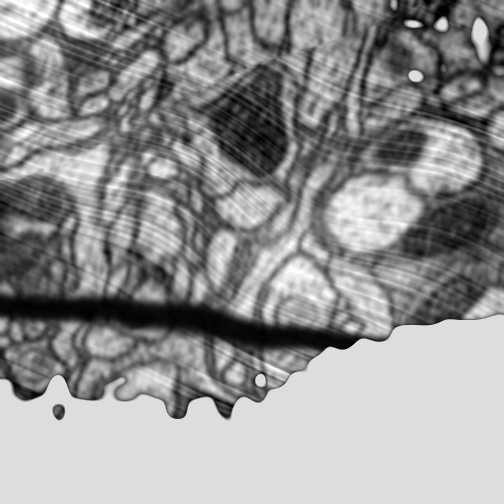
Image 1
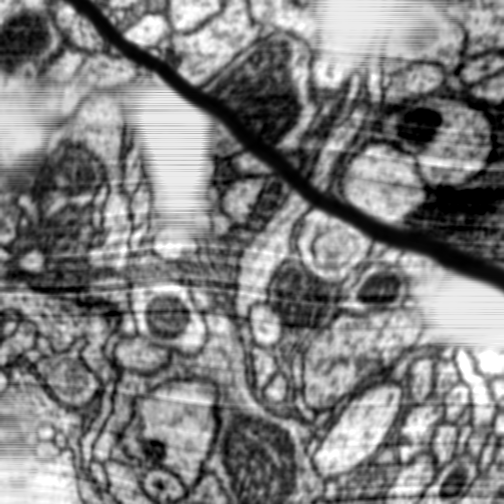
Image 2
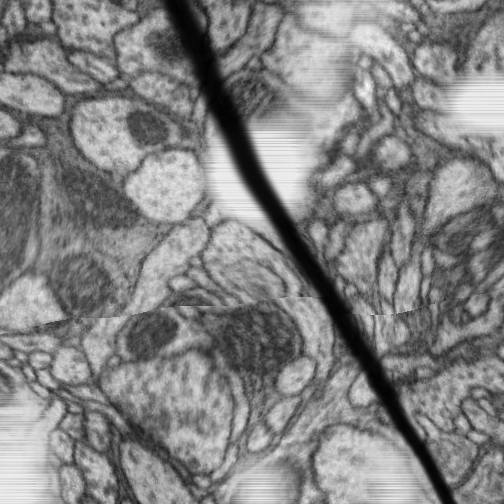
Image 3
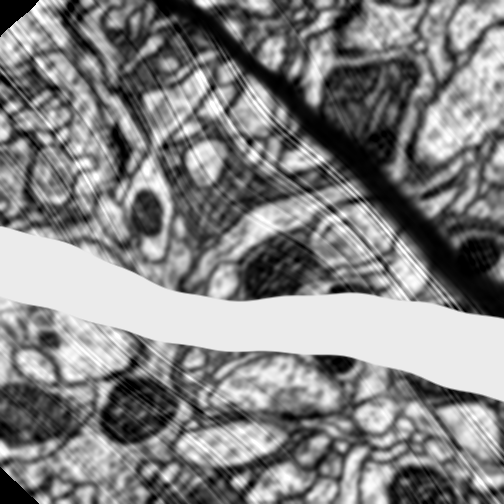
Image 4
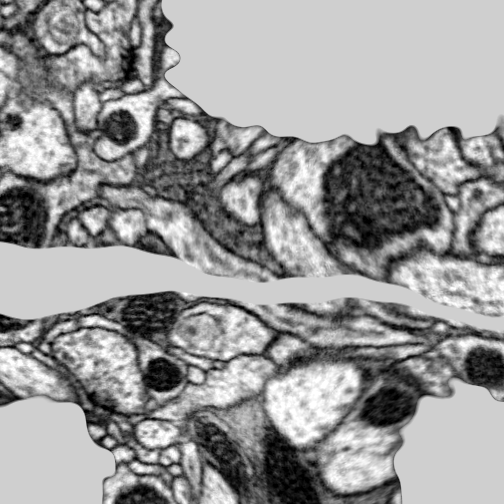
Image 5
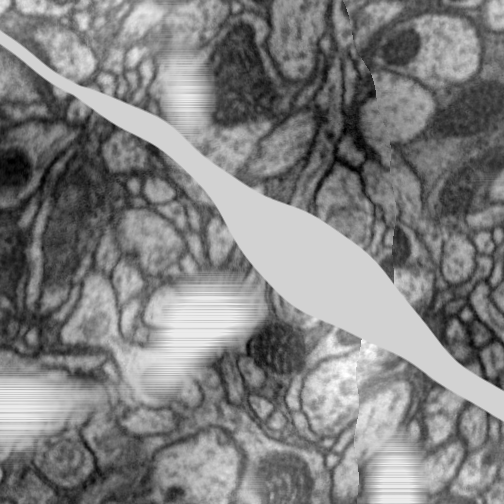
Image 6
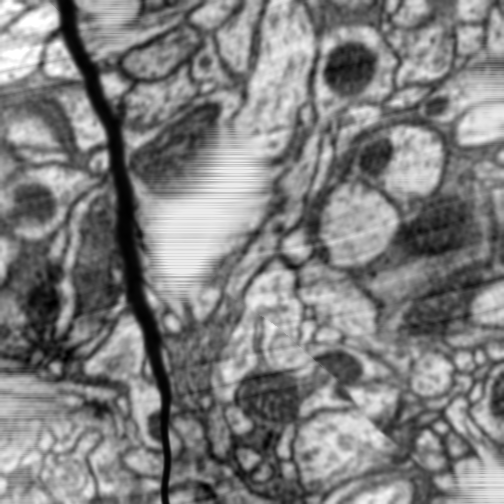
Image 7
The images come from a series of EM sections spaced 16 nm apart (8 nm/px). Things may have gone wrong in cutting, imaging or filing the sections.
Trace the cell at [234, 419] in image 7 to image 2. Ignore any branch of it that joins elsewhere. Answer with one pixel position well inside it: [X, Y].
[268, 327]

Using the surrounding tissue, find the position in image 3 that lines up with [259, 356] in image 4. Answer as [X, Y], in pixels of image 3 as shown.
[225, 377]

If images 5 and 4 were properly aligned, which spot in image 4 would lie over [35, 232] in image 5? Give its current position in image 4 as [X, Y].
[164, 402]

